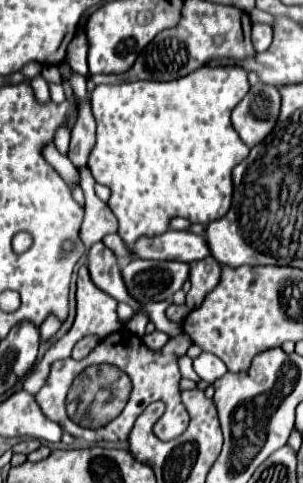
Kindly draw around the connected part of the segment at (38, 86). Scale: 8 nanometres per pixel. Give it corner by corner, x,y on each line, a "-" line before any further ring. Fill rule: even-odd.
39,75
31,79
31,87
33,87
33,91
35,91
35,99
37,99
41,105
51,101
51,97
49,97
49,85
43,83
43,79
39,79

